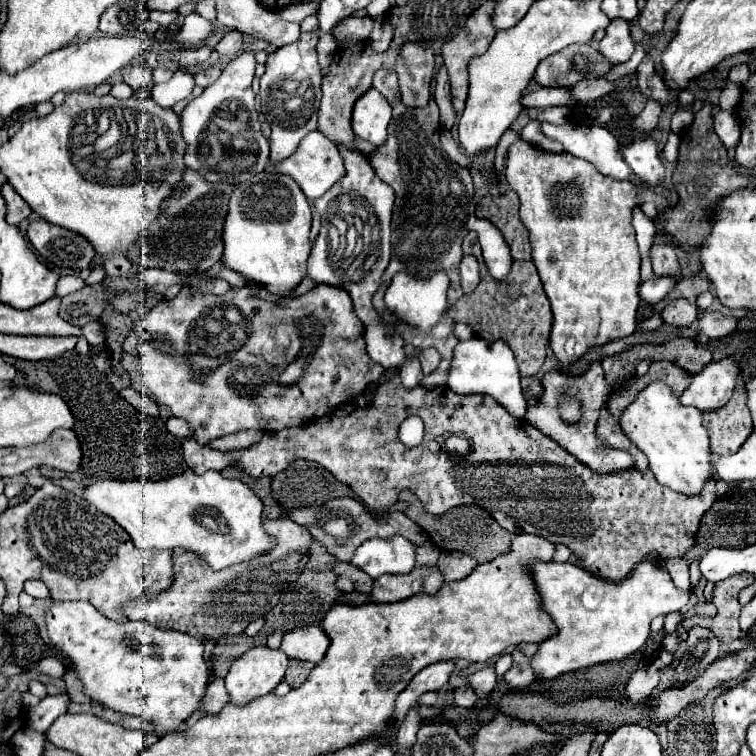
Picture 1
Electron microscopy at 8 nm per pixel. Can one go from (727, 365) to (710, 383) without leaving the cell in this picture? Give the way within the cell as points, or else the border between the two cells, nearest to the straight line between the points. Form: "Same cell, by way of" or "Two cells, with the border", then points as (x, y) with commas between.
Same cell, by way of (708, 381)

